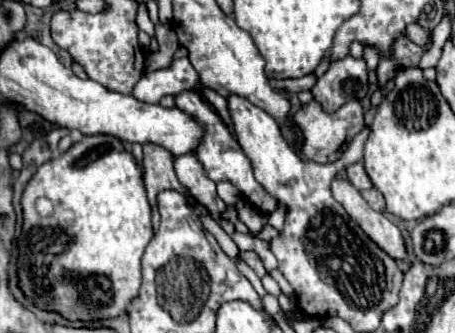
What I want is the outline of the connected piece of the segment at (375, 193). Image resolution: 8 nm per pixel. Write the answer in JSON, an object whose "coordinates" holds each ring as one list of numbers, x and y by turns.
{"coordinates":[[371,188,371,190,363,192,363,196,365,196,365,200,369,202,369,206,371,206,373,210,377,210,377,212,385,212,385,198,383,198,383,194,381,194,379,190]]}

